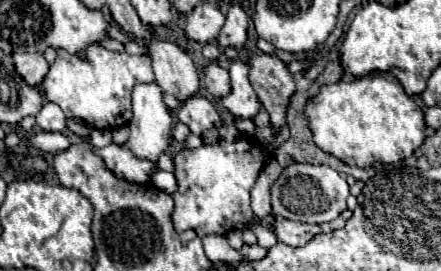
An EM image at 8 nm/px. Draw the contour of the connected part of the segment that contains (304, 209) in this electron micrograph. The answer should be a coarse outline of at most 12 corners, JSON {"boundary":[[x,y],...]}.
{"boundary":[[290,165],[272,211],[326,223],[346,209],[348,183],[328,165]]}

